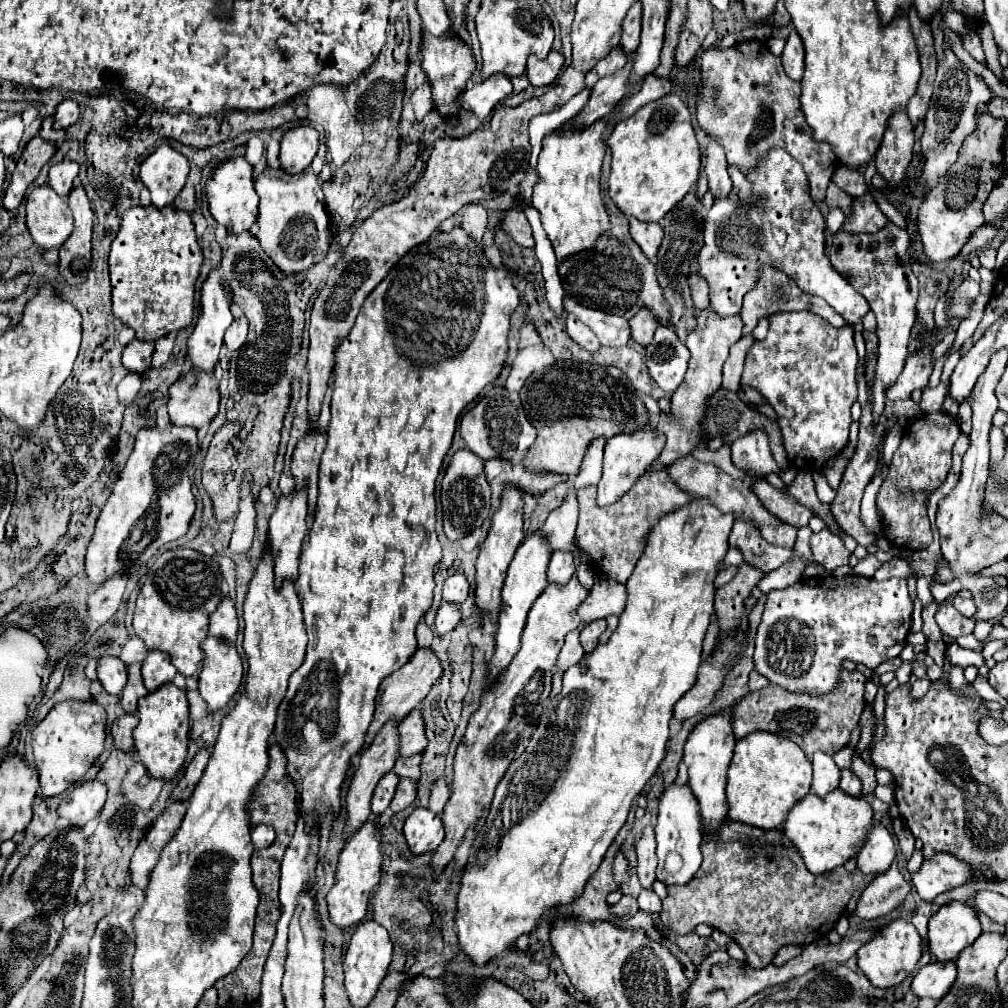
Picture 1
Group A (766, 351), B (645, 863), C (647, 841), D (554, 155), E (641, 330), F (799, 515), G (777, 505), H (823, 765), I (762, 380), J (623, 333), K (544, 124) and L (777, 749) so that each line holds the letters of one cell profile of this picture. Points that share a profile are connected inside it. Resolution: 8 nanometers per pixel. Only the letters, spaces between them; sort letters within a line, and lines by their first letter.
A I
B C
D
E
F G
H
J
K
L

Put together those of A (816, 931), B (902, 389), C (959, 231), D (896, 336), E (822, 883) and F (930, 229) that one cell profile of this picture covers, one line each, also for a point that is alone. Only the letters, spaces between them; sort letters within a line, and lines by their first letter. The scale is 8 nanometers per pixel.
A E
B
C F
D

